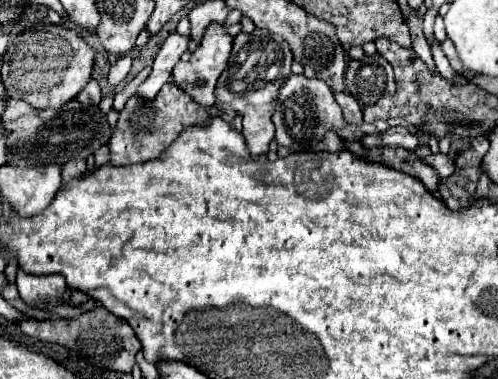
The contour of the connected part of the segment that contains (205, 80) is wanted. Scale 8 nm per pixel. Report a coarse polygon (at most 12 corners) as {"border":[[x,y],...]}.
{"border":[[212,22],[190,62],[172,78],[196,102],[212,106],[232,36]]}

